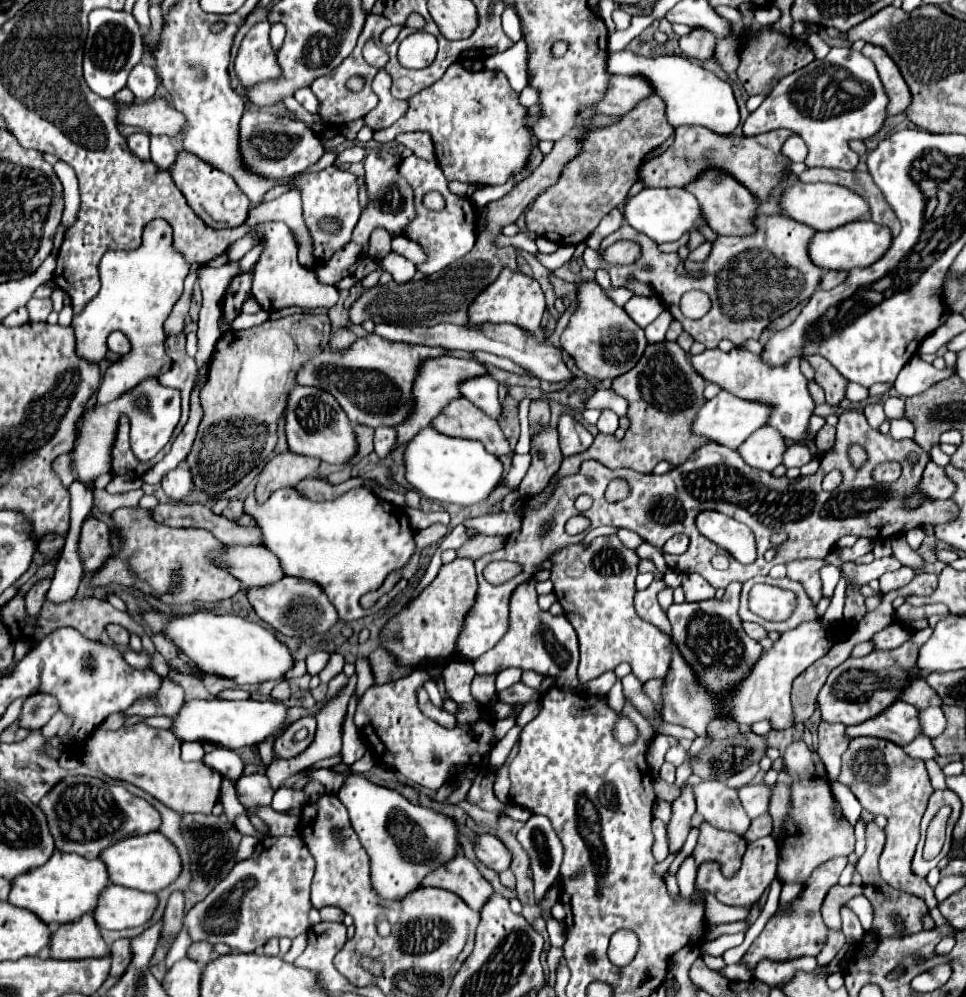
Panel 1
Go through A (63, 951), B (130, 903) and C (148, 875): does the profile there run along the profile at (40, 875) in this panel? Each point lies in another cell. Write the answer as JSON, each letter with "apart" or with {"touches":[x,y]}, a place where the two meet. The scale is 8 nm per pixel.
{"A":{"touches":[78,918]},"B":{"touches":[99,895]},"C":{"touches":[106,869]}}

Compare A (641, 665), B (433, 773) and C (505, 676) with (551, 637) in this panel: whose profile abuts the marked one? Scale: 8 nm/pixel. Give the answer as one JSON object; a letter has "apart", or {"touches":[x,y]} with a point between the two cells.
{"A":{"touches":[578,646]},"B":{"touches":[473,667]},"C":{"touches":[512,666]}}

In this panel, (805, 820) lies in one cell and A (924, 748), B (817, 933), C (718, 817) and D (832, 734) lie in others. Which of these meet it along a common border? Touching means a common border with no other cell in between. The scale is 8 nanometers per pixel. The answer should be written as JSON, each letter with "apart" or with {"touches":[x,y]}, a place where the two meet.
{"A":"apart","B":{"touches":[822,863]},"C":"apart","D":{"touches":[823,765]}}

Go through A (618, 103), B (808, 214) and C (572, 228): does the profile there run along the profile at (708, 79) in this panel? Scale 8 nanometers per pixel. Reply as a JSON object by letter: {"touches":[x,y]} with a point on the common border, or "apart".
{"A":{"touches":[641,76]},"B":"apart","C":{"touches":[666,109]}}

